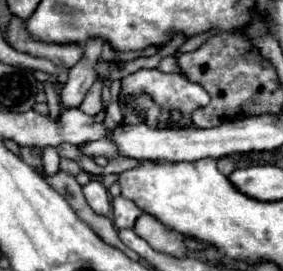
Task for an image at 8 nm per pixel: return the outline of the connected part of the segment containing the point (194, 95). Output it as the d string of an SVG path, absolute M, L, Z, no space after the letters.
M139 70L121 80L121 96L147 92L163 108L161 120L167 120L169 110L181 110L181 124L191 124L191 112L209 102L203 86L189 82L181 74L167 74L161 70Z

